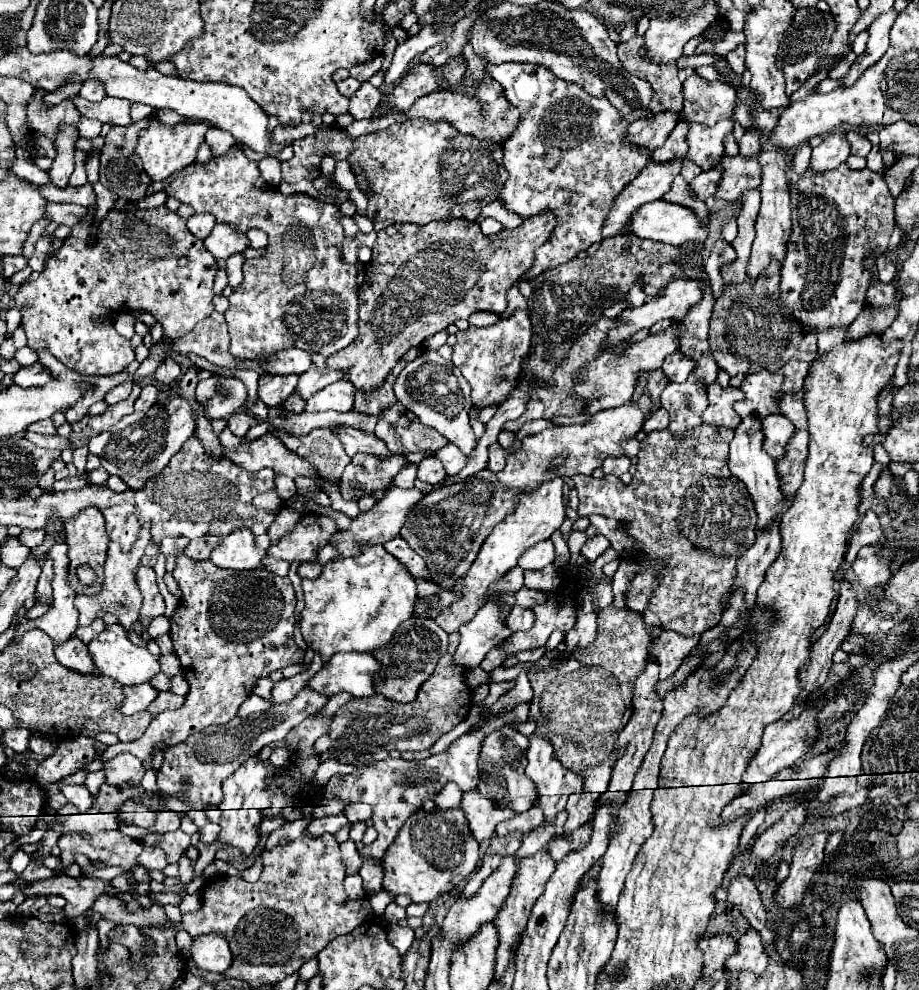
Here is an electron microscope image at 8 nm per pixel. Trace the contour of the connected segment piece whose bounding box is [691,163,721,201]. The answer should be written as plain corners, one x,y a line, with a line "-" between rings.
719,163
711,169
711,171
703,171
693,183
691,183
691,189
693,189
693,195
701,201
705,201
707,197
711,197
717,189
717,181
721,177
721,167

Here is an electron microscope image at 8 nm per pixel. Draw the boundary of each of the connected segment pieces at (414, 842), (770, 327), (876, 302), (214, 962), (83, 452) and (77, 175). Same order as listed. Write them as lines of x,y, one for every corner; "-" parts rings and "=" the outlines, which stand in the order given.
461,807
457,809
417,809
401,827
399,835
383,857
385,877
383,887
393,893
409,893
413,901
435,901
449,893
463,879
467,879
479,861
479,843
471,837
467,817
=
771,261
769,269
757,283
741,283
725,287
723,295
715,301
711,327
709,327
711,353
721,369
731,377
737,373
755,373
759,369
781,371
785,375
783,391
795,393
801,389
809,365
815,359
817,337
801,335
795,317
785,309
779,299
779,265
=
875,283
869,291
867,291
867,301
873,305
873,307
883,307
883,305
891,305
895,303
895,295
897,295
897,289
893,287
893,283
=
217,933
195,937
191,945
191,957
199,969
211,973
225,973
231,965
229,945
=
87,445
73,450
73,464
77,468
77,475
80,477
85,476
84,471
86,469
88,454
89,451
=
75,148
75,169
69,179
69,185
73,187
80,187
87,183
87,175
84,165
86,153

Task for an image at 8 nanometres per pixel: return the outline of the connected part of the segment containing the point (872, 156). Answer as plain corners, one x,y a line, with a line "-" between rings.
873,147
871,153
867,155
867,169
875,171
875,173
883,173
885,171
883,169
883,161
881,161
881,153
879,153
877,147

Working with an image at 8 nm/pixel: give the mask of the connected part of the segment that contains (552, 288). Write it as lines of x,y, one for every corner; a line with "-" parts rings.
619,235
619,237
607,237
597,249
597,253
587,255
585,259
575,257
555,269
547,269
547,273
541,273
539,277
531,277
527,281
521,279
517,287
529,303
529,317
533,323
533,333
537,335
535,351
531,351
527,359
521,379
517,381
517,389
507,397
507,401
499,405
497,413
487,423
487,431
477,441
475,449
471,451
471,457
467,457
463,473
459,473
459,477
445,477
443,485
463,481
465,477
485,469
489,447
497,443
497,435
503,431
503,425
507,421
519,419
527,411
527,397
531,397
531,389
535,385
543,385
543,381
551,381
551,369
555,369
555,365
559,365
563,357
567,357
571,345
575,343
575,337
583,335
585,329
591,327
603,315
609,303
627,299
629,289
635,285
637,279
641,279
645,295
655,297
683,269
679,263
673,261
673,257
679,255
681,247
651,239
637,239
635,235

